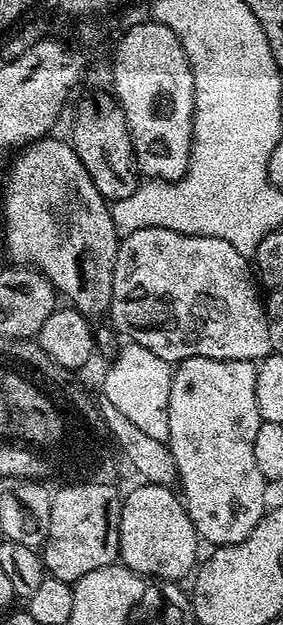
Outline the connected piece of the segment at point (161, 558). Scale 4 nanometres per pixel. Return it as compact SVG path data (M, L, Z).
M145 481L140 485L141 487L134 488L125 497L124 503L122 499L118 507L119 562L131 571L137 571L140 575L151 575L154 579L187 580L198 563L198 536L188 516L188 510L184 508L183 498L171 486Z

